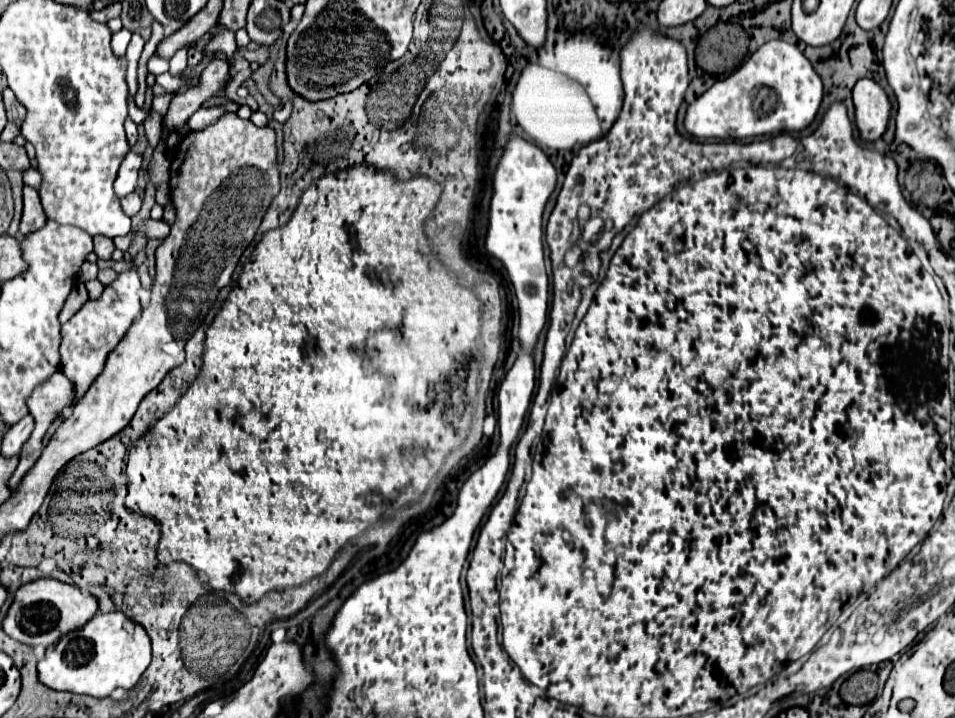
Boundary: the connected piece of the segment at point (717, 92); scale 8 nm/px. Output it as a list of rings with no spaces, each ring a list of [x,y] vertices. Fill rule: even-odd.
[[[770,41],[762,45],[736,73],[714,83],[686,111],[686,129],[702,139],[748,139],[762,135],[780,135],[808,127],[822,101],[822,81],[810,61],[796,45]],[[774,91],[774,107],[768,107],[768,95]]]

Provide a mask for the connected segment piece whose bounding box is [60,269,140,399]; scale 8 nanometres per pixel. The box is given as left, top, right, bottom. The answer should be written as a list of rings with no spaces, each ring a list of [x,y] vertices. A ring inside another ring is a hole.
[[[128,269],[120,273],[110,285],[104,287],[98,299],[88,301],[68,323],[62,325],[62,373],[74,381],[76,385],[76,399],[88,391],[92,381],[102,373],[106,357],[112,349],[122,341],[130,325],[140,317],[140,277],[136,269]]]

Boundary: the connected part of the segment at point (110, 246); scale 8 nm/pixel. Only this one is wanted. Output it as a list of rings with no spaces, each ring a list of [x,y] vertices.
[[[94,237],[94,253],[98,259],[110,259],[114,251],[114,243],[108,237]]]

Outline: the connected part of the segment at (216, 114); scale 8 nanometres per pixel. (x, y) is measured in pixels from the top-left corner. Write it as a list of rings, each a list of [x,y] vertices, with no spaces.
[[[228,101],[228,103],[224,103],[224,105],[216,105],[216,107],[208,107],[208,109],[202,107],[200,111],[196,111],[196,113],[190,117],[188,127],[190,127],[190,131],[202,131],[202,129],[214,125],[222,115],[226,115],[226,113],[236,113],[236,111],[238,111],[238,103],[234,103],[234,101]]]

